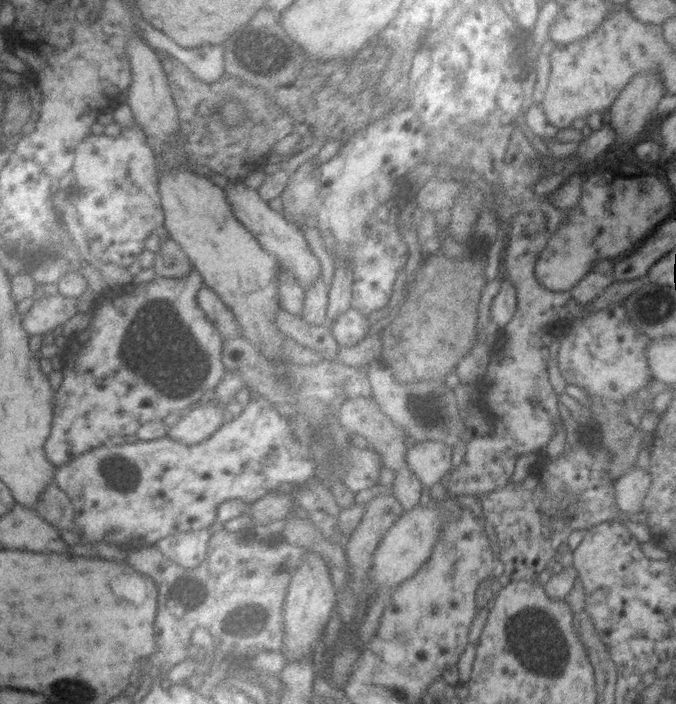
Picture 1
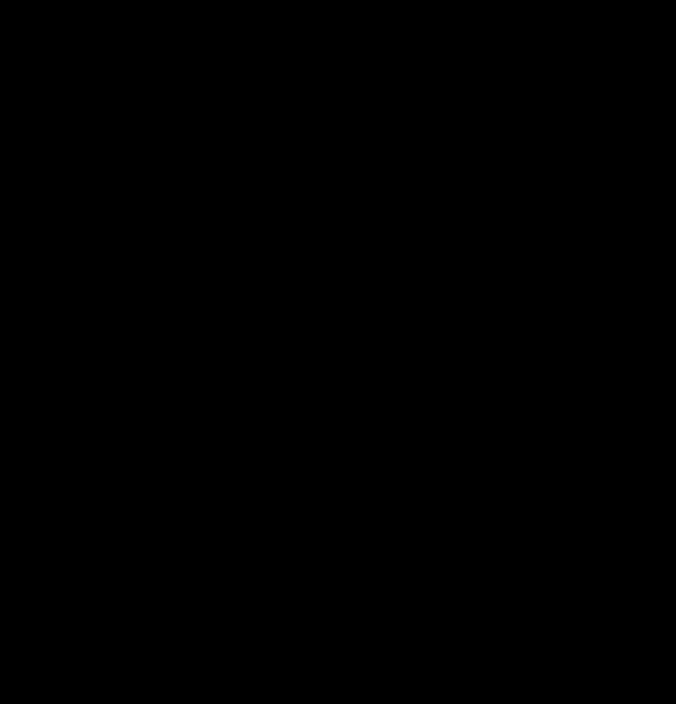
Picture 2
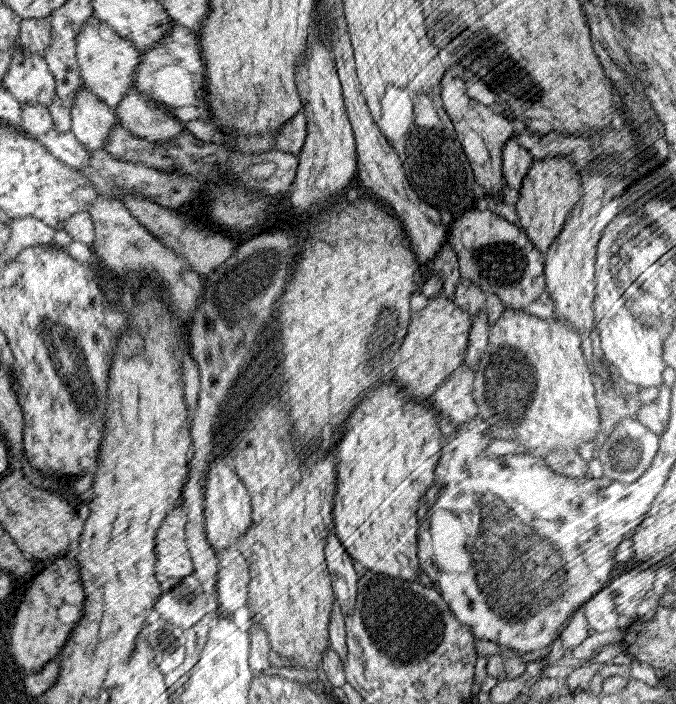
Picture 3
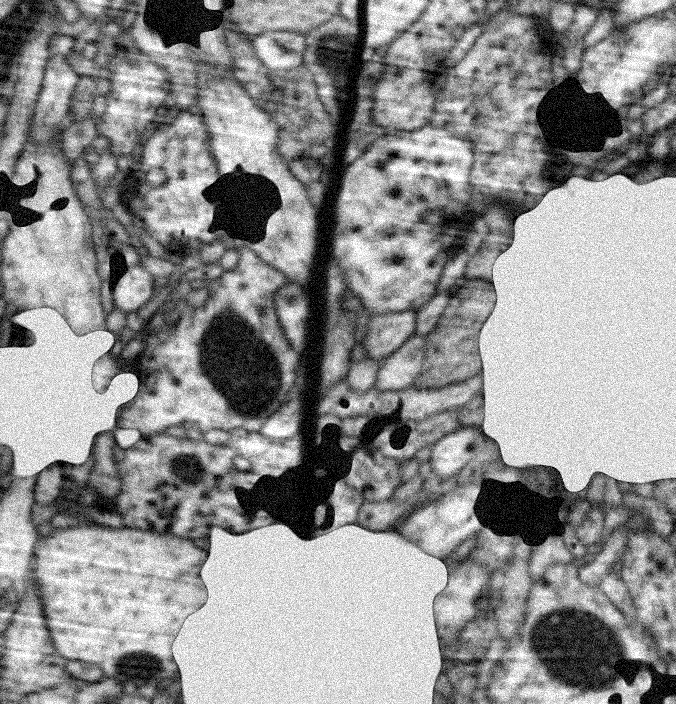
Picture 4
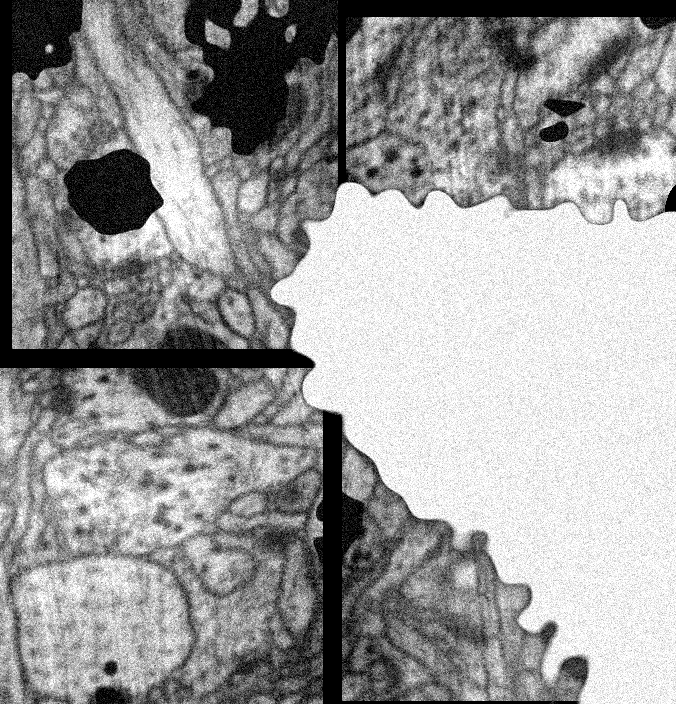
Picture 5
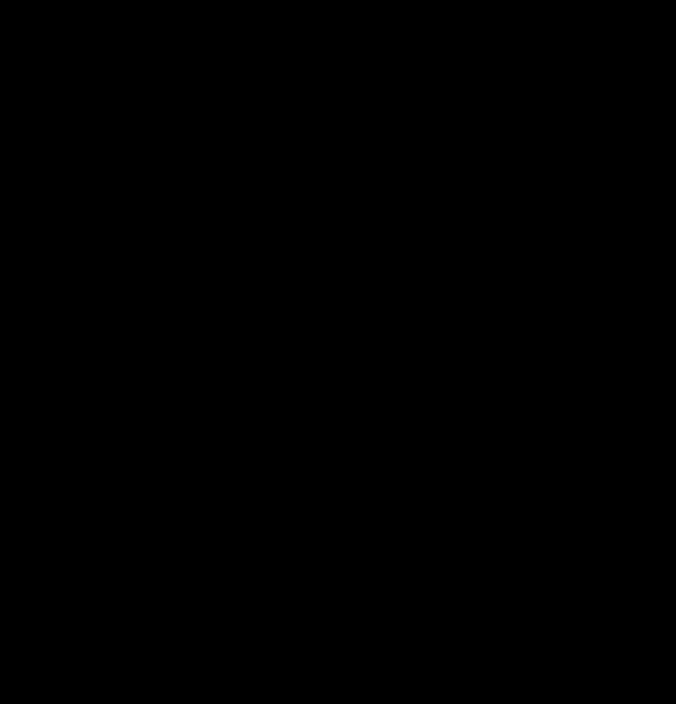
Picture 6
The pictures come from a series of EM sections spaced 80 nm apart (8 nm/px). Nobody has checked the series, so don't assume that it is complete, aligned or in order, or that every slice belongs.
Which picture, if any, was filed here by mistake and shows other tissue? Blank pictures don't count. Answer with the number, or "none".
3

